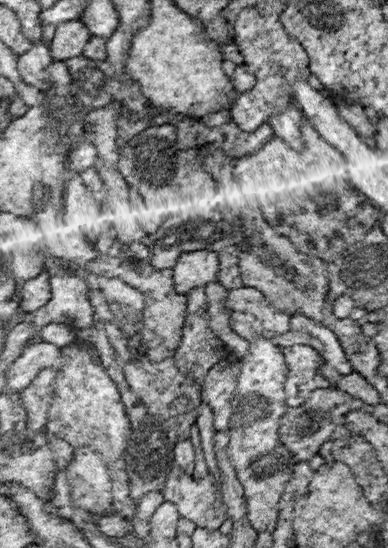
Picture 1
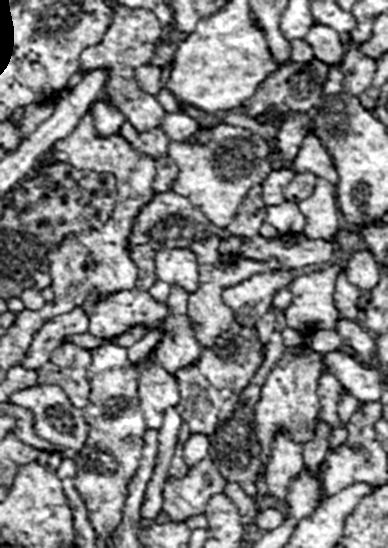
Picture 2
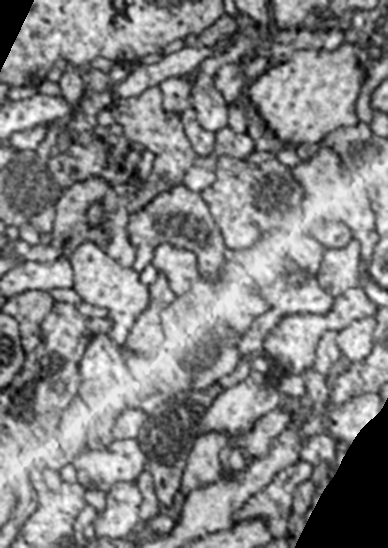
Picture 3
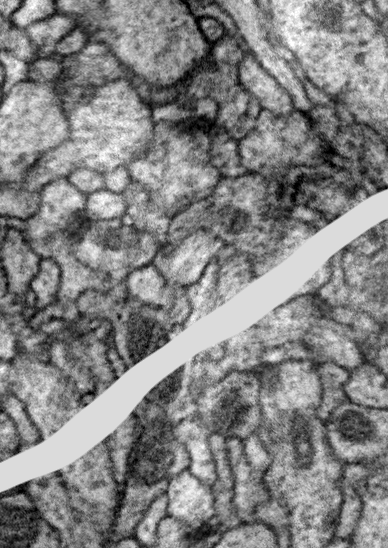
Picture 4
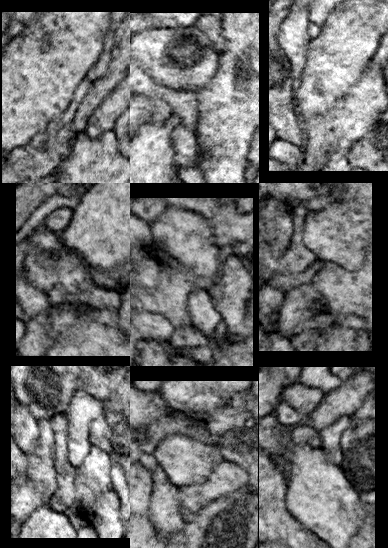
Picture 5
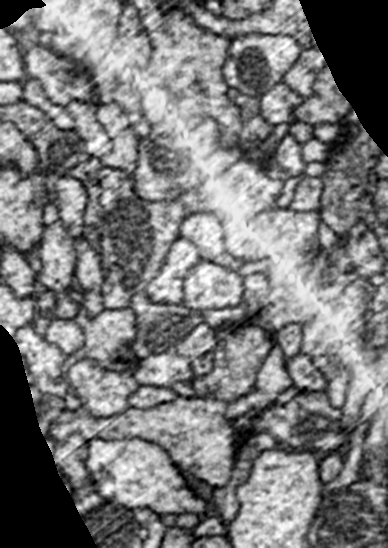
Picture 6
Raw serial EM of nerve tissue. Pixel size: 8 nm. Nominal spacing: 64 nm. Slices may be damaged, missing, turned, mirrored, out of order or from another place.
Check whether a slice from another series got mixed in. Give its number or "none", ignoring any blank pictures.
none

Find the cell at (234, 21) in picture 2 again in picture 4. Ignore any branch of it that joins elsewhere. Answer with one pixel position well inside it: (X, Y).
(155, 31)

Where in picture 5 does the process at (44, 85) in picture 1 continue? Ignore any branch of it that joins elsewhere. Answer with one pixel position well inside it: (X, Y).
(332, 437)

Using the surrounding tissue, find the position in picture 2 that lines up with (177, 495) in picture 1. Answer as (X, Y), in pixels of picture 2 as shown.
(206, 487)

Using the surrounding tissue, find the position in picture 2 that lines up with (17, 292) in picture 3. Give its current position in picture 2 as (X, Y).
(46, 358)

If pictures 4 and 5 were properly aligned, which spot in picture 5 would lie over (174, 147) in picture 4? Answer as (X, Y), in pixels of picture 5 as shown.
(96, 328)

